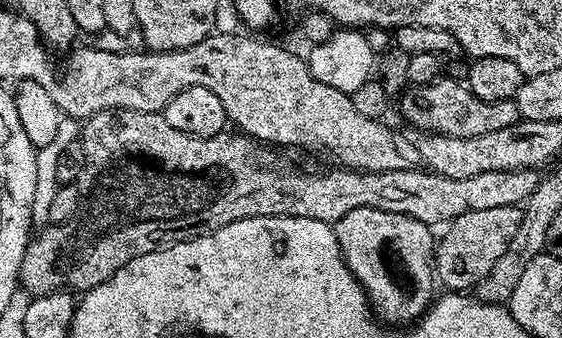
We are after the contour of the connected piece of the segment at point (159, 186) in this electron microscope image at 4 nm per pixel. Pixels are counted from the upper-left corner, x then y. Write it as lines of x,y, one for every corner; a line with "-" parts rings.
102,110
85,119
80,126
84,172
80,172
76,183
78,207
69,220
43,227
39,236
37,233
26,246
18,273
21,289
31,297
62,289
82,292
91,283
97,284
103,278
110,278
124,268
124,264
136,260
136,256
144,256
167,244
211,234
224,228
224,224
256,216
292,216
333,224
348,216
352,208
380,208
380,212
400,212
420,220
425,226
438,228
469,210
525,203
540,177
537,169
482,172
480,176
468,176
468,180
452,180
422,168
389,170
383,174
333,168
327,174
305,174
282,162
270,163
268,155
254,151
255,139
241,132
230,133
223,132
211,138
188,136
184,132
176,132
176,128
168,124
165,113

